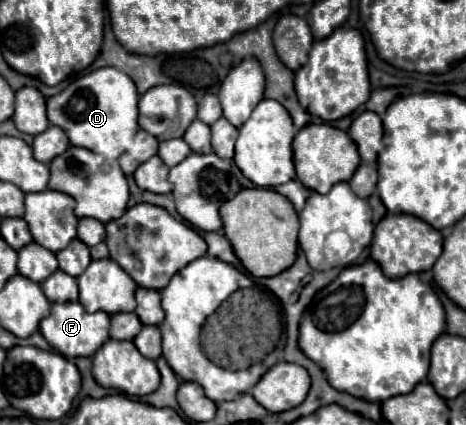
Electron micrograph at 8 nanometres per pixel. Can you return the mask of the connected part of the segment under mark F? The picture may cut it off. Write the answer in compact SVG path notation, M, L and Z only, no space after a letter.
M64 302L64 304L52 304L50 316L46 316L40 322L40 332L46 338L46 342L58 350L66 358L78 358L78 356L92 356L102 342L110 340L110 316L106 312L86 312L80 302Z

